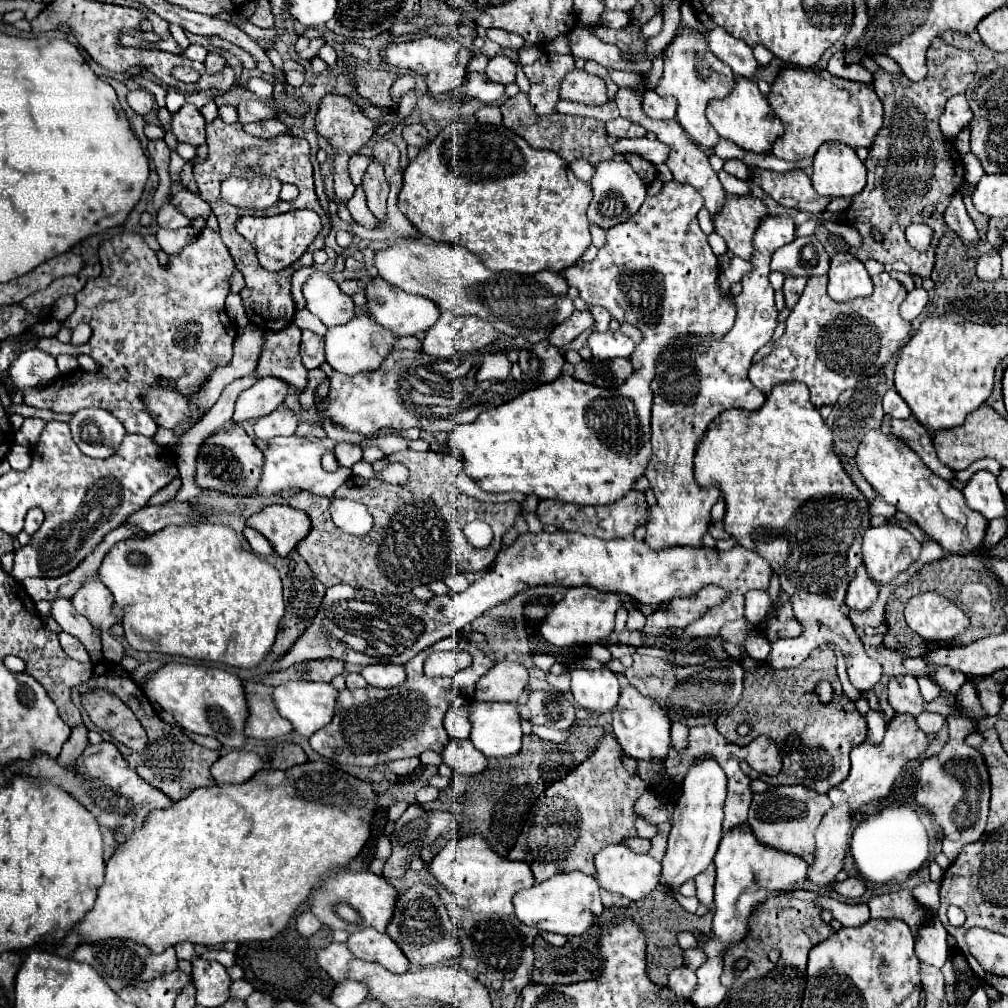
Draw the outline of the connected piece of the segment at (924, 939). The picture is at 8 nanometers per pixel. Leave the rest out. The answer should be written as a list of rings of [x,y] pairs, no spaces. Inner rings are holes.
[[[936,911],[932,913],[934,913],[932,923],[920,929],[920,939],[916,941],[916,957],[926,965],[934,965],[942,969],[948,959],[948,945],[946,945],[948,933],[942,927],[940,919],[936,917]]]

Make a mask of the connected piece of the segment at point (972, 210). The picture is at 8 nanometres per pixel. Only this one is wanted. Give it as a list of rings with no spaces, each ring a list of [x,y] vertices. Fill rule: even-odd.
[[[976,184],[970,185],[971,191],[970,194],[964,196],[963,202],[965,204],[966,210],[970,217],[972,218],[974,225],[977,229],[978,235],[981,239],[986,240],[986,235],[988,231],[988,223],[989,223],[989,217],[979,213],[976,208],[973,206],[972,203],[972,193],[974,192],[976,188]]]

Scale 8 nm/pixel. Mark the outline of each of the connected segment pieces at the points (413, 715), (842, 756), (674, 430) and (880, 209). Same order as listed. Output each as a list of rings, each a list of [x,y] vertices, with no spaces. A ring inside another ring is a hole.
[[[460,635],[446,637],[406,663],[406,673],[408,673],[406,685],[396,689],[376,689],[376,687],[342,689],[336,697],[336,709],[332,721],[310,737],[312,749],[318,755],[332,759],[336,763],[362,765],[362,767],[376,767],[404,757],[418,757],[426,749],[440,753],[450,741],[444,729],[444,715],[456,697],[456,687],[454,679],[426,677],[422,673],[422,665],[428,659],[428,655],[434,651],[462,651],[462,649],[468,649],[474,661],[482,663],[482,675],[492,667],[492,661],[484,653],[462,643]]]
[[[766,661],[746,673],[740,703],[716,719],[716,729],[724,739],[738,747],[748,745],[760,735],[768,735],[776,743],[784,761],[780,775],[772,777],[776,779],[776,785],[804,785],[812,787],[816,793],[828,793],[846,779],[850,769],[850,749],[866,739],[866,719],[842,693],[836,673],[798,673],[796,667],[772,669]],[[820,679],[830,681],[834,687],[834,697],[826,705],[822,705],[814,693]],[[742,723],[748,723],[752,729],[746,737],[736,733]]]
[[[766,215],[766,219],[760,221],[760,227],[756,229],[754,235],[754,253],[752,253],[752,271],[742,277],[742,293],[734,297],[734,307],[736,307],[736,321],[734,327],[722,335],[722,339],[716,337],[692,337],[692,339],[676,339],[676,341],[688,341],[688,343],[678,343],[676,347],[670,347],[660,355],[658,365],[656,365],[656,377],[652,379],[652,393],[654,393],[654,403],[652,403],[652,469],[646,473],[652,491],[658,499],[658,505],[650,509],[650,521],[646,525],[646,539],[648,547],[654,547],[654,551],[660,551],[662,547],[700,547],[702,537],[708,531],[710,525],[710,509],[712,505],[720,499],[720,491],[716,487],[710,489],[700,489],[694,481],[692,473],[692,463],[694,463],[694,449],[698,439],[704,435],[706,427],[724,411],[730,407],[740,407],[740,409],[758,409],[764,403],[764,395],[752,387],[748,381],[748,369],[752,365],[752,357],[756,355],[758,349],[762,349],[766,343],[770,343],[776,323],[778,323],[778,309],[774,305],[774,287],[768,281],[770,275],[770,257],[772,253],[794,241],[794,229],[796,223],[790,215]]]
[[[934,39],[932,47],[926,53],[928,75],[914,83],[902,73],[890,73],[878,67],[874,75],[874,89],[884,103],[884,125],[876,135],[876,141],[870,147],[868,159],[864,161],[868,169],[868,183],[854,197],[852,207],[848,209],[846,223],[860,231],[864,243],[860,249],[848,247],[840,237],[832,237],[830,243],[854,253],[860,261],[876,259],[880,263],[904,261],[914,275],[930,277],[934,265],[934,249],[944,229],[942,213],[950,197],[958,191],[964,181],[964,163],[954,143],[944,139],[938,119],[944,111],[946,101],[952,95],[964,93],[968,83],[974,79],[976,61],[970,53],[946,45],[942,39]],[[934,205],[936,211],[930,217],[924,217],[924,209]],[[912,223],[930,225],[934,231],[934,241],[928,251],[916,251],[906,243],[904,231]],[[872,231],[882,233],[882,241],[876,241]]]

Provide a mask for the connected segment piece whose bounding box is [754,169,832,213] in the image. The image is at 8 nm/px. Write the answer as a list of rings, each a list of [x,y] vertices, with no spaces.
[[[756,169],[754,181],[782,207],[808,211],[808,213],[822,213],[832,201],[816,195],[810,177],[800,169],[792,169],[786,173]]]

